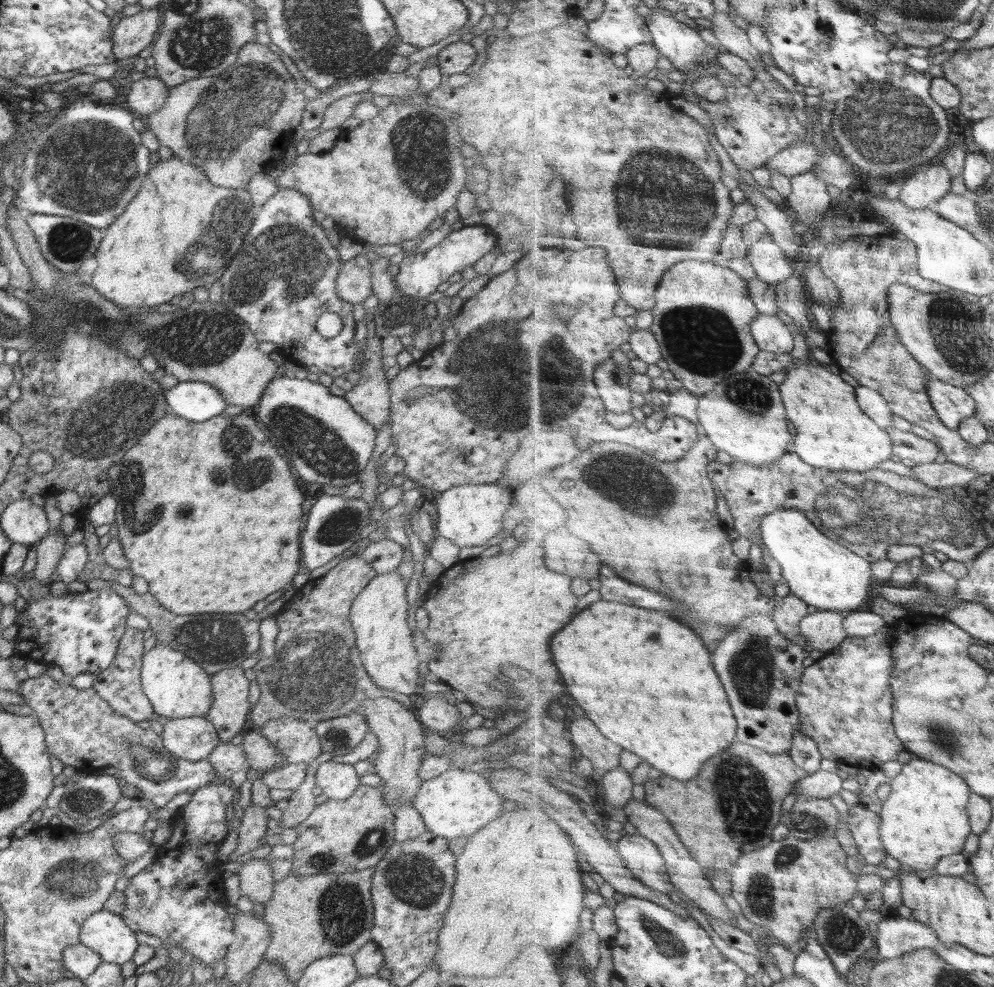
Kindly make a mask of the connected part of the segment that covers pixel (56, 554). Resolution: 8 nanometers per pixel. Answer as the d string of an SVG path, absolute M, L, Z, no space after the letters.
M53 496L45 497L44 512L47 514L49 529L35 545L37 563L34 578L44 586L52 584L50 576L54 574L58 561L65 551L67 536L61 531L62 513L58 510L57 500Z

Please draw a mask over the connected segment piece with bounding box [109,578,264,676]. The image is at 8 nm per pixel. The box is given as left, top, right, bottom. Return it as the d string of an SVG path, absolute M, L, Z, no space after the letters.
M113 578L109 586L114 592L124 597L131 611L144 616L156 637L156 644L164 644L176 652L194 660L209 676L226 668L240 667L240 664L252 657L264 640L260 635L260 620L250 620L242 614L192 614L176 616L162 608L155 596L148 592L138 594L133 587L118 584Z

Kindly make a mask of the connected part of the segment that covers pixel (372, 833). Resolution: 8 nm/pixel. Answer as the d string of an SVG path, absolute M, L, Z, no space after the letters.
M362 783L346 800L327 799L322 804L317 804L308 818L296 827L297 839L292 845L294 861L290 873L298 876L310 876L318 873L344 874L376 866L384 856L384 852L395 843L394 819L391 808L382 796L381 788Z

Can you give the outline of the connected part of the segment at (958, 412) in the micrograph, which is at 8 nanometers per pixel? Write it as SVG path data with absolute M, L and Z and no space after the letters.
M932 378L927 389L940 418L952 430L960 430L960 425L976 414L977 402L966 388Z

